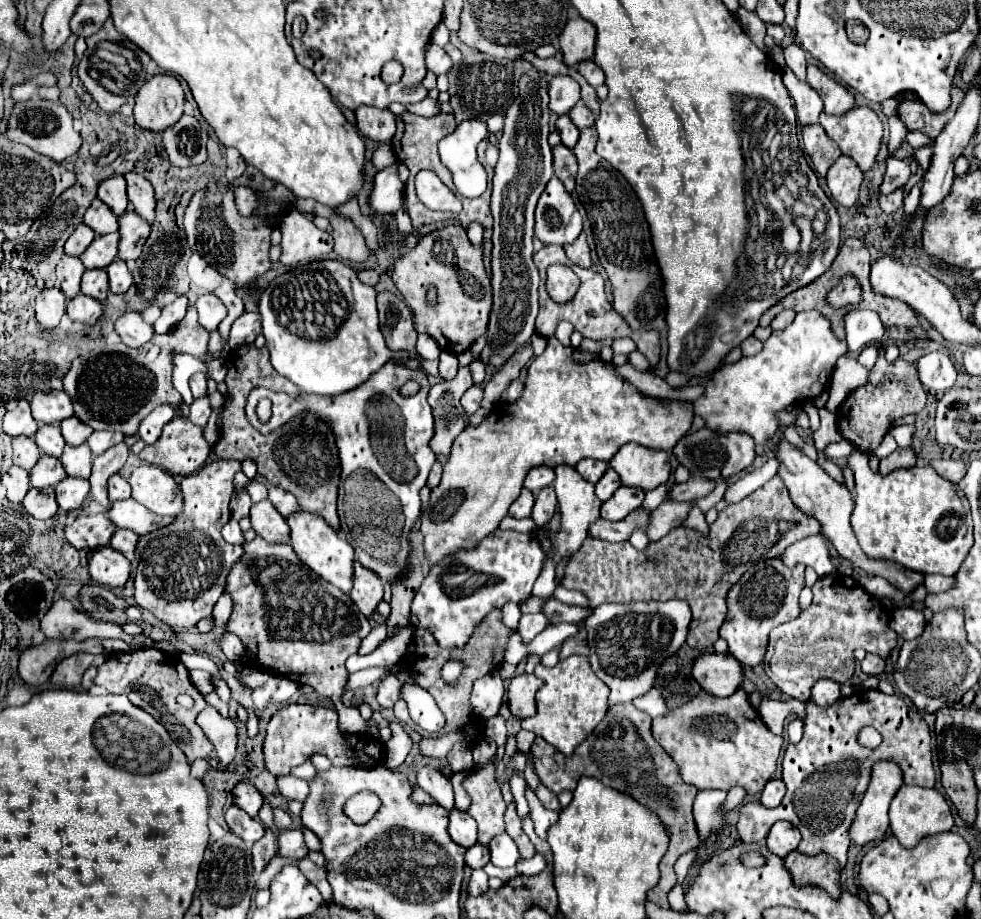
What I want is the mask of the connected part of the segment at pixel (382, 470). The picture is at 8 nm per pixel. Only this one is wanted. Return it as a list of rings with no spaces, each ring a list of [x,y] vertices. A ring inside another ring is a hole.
[[[389,361],[375,375],[371,375],[369,381],[345,395],[299,395],[299,399],[289,399],[285,393],[255,389],[251,391],[245,407],[249,423],[261,433],[281,427],[281,423],[287,423],[293,415],[297,415],[297,411],[301,411],[301,407],[309,407],[309,411],[313,411],[313,415],[321,415],[321,419],[329,419],[329,425],[337,435],[337,449],[343,467],[341,481],[345,485],[345,499],[339,499],[337,503],[341,531],[355,549],[357,561],[389,585],[397,583],[407,573],[407,561],[411,555],[409,533],[421,515],[419,491],[427,483],[427,475],[435,463],[435,453],[429,447],[433,437],[433,411],[427,403],[429,387],[431,385],[423,371],[411,371]],[[411,379],[415,379],[421,389],[413,397],[403,397],[399,389]],[[263,397],[273,403],[273,415],[265,423],[259,421],[255,411],[259,399]],[[371,421],[379,421],[377,435],[383,435],[377,437],[377,451],[371,441],[371,435],[375,433],[375,425],[371,425]]]

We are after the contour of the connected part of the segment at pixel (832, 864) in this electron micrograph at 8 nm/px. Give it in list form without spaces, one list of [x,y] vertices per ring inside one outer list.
[[[797,849],[785,857],[785,867],[791,871],[797,885],[819,883],[834,899],[841,894],[841,869],[837,859],[829,855],[803,855]]]

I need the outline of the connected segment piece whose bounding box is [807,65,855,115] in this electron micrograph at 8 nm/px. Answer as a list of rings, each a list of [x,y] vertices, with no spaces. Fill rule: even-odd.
[[[815,65],[807,67],[807,83],[821,95],[827,115],[843,115],[855,107],[853,93]]]

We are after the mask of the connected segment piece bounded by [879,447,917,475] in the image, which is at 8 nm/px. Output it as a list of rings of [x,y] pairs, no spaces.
[[[907,447],[907,449],[897,449],[895,453],[891,453],[889,457],[885,457],[885,459],[881,459],[881,463],[879,463],[879,473],[881,475],[887,475],[887,473],[891,473],[891,471],[895,471],[895,469],[903,469],[903,467],[913,467],[917,463],[917,457],[915,457],[915,453]]]

